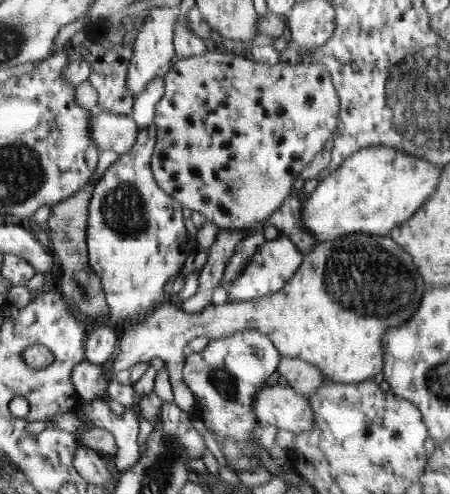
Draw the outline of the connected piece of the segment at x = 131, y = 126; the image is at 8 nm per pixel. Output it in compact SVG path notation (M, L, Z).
M97 108L92 114L92 119L91 136L101 152L114 150L123 155L132 150L141 131L134 118Z

